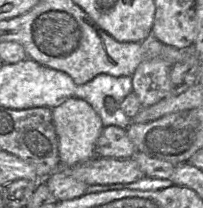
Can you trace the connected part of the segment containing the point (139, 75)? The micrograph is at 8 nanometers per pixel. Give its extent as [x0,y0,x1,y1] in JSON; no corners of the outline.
[132,59,174,107]

